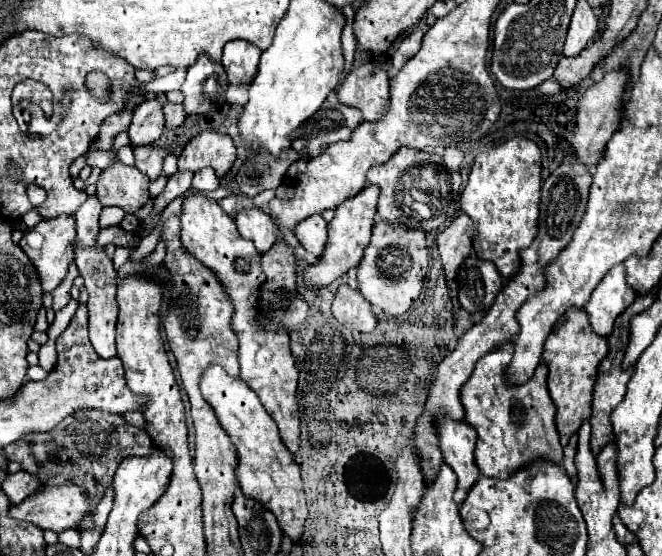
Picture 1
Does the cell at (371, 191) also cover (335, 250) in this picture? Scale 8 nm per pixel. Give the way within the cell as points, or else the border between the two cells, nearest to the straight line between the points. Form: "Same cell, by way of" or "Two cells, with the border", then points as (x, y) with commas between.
Same cell, by way of (357, 203), (337, 250)

